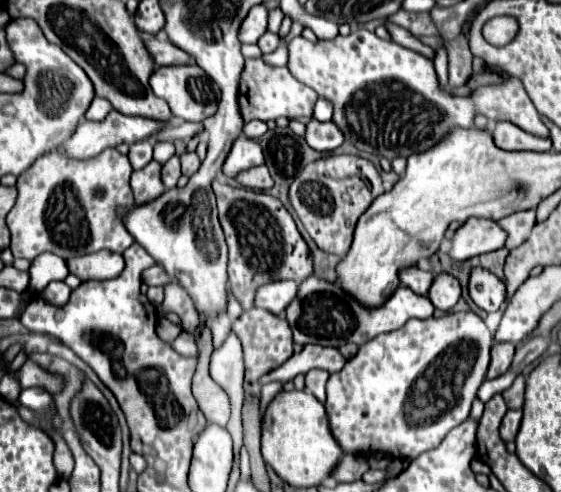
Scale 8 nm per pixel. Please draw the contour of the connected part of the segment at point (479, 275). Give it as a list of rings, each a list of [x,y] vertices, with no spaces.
[[[474,267],[470,271],[470,281],[468,281],[468,291],[470,299],[484,311],[500,311],[506,305],[506,289],[504,283],[494,275],[488,273],[488,269]]]

